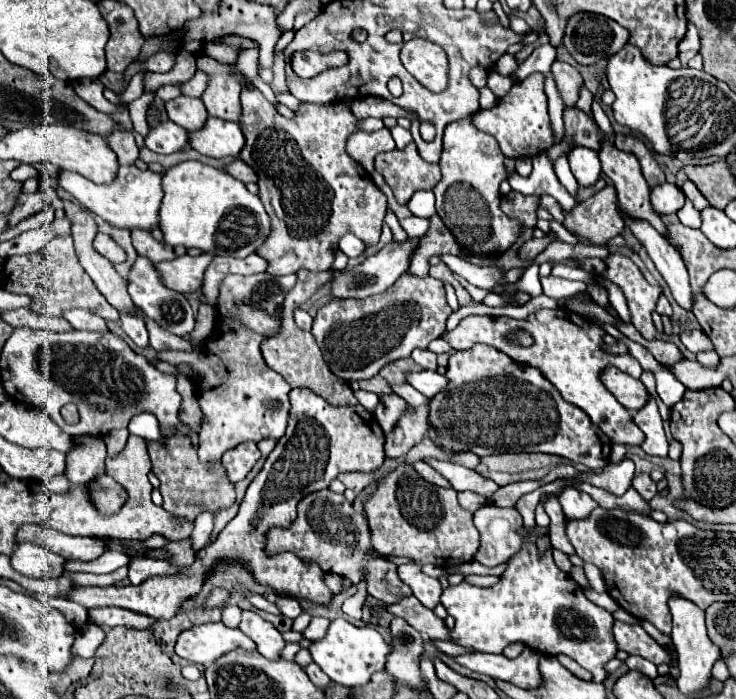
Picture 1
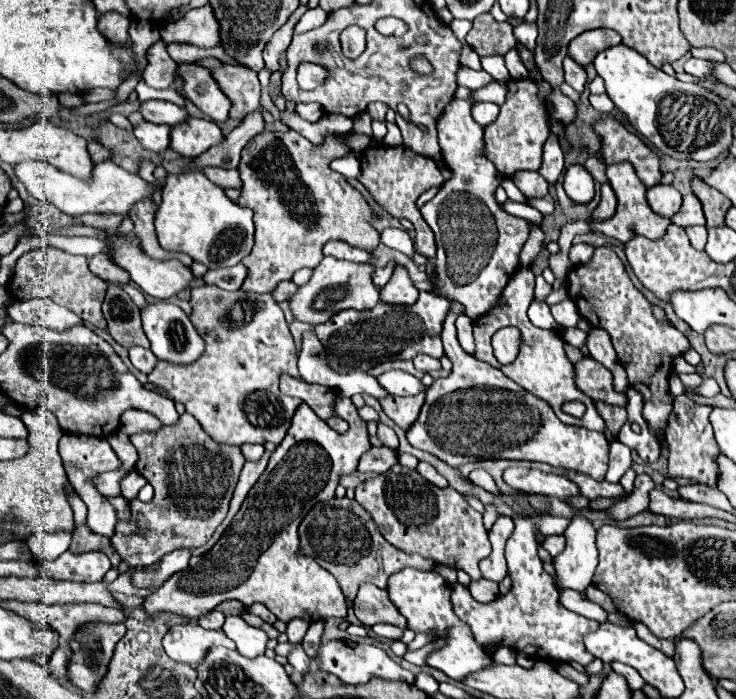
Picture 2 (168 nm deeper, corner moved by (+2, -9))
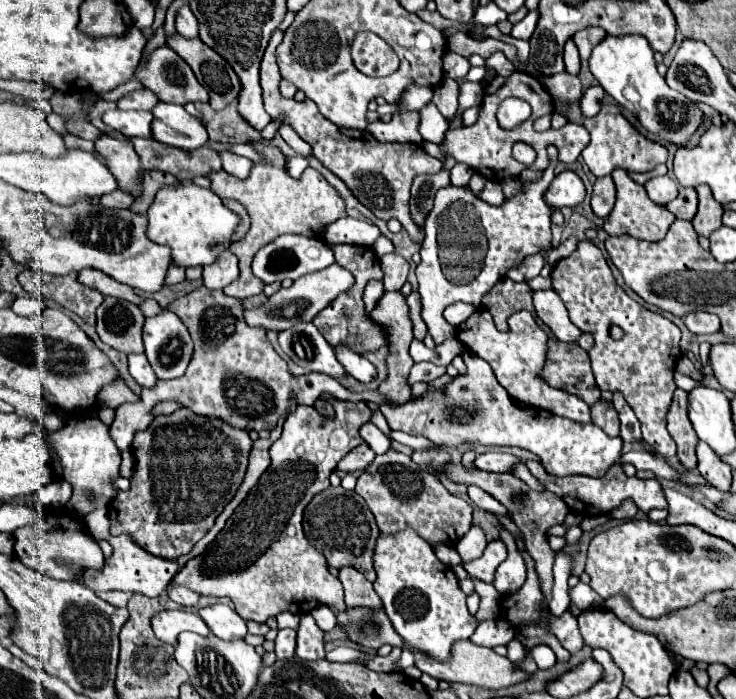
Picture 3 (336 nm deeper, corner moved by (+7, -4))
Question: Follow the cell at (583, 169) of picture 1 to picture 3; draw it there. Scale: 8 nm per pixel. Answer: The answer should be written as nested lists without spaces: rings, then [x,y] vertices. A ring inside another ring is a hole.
[[[562,170],[560,174],[556,174],[556,178],[552,180],[550,188],[544,194],[546,202],[554,208],[562,208],[562,206],[574,208],[584,200],[584,196],[586,196],[584,182],[574,170]]]

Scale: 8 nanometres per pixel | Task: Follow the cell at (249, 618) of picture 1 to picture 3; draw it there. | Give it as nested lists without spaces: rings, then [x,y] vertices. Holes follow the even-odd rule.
[[[214,604],[198,610],[200,618],[208,624],[214,636],[222,640],[232,640],[232,638],[244,638],[248,634],[246,622],[236,614],[234,608],[226,604]]]

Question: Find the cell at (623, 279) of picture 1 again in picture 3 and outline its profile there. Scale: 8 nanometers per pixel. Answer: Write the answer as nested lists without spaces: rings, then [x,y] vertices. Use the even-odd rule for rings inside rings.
[[[590,240],[578,242],[576,250],[568,258],[556,262],[552,272],[552,288],[564,300],[570,320],[582,332],[594,334],[596,344],[588,354],[600,390],[620,390],[642,424],[644,442],[666,458],[674,456],[676,444],[666,430],[664,414],[668,414],[668,406],[676,390],[672,374],[680,356],[680,328],[662,314],[652,312],[632,300],[616,284],[602,250]],[[612,324],[624,330],[620,340],[610,336]]]

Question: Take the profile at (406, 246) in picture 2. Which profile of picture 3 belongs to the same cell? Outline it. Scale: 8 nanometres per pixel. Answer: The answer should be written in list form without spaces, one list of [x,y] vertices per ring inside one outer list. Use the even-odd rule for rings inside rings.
[[[340,218],[332,222],[326,232],[324,240],[328,244],[356,244],[356,246],[372,246],[378,236],[382,236],[380,228],[356,218]]]

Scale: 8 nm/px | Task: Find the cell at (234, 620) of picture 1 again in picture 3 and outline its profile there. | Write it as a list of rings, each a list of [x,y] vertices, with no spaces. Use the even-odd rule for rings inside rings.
[[[168,588],[168,596],[180,604],[180,606],[186,606],[186,608],[196,608],[198,606],[198,600],[200,596],[188,588]]]

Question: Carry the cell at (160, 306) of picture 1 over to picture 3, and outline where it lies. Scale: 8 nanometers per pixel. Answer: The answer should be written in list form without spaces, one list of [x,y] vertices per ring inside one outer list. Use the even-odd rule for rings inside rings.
[[[162,310],[144,322],[144,354],[158,378],[180,378],[192,358],[192,338],[176,314]]]

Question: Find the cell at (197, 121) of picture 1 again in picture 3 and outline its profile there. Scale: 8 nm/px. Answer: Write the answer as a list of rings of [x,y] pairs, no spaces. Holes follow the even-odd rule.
[[[148,88],[130,92],[118,100],[120,110],[148,110],[150,112],[150,110],[154,110],[156,104],[158,104],[158,98]]]

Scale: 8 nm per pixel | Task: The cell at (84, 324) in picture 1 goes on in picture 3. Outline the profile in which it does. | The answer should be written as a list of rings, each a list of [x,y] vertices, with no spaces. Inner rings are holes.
[[[22,296],[22,298],[16,298],[10,308],[12,308],[14,314],[20,314],[20,316],[28,316],[30,318],[30,316],[40,314],[44,310],[44,304],[36,296]]]

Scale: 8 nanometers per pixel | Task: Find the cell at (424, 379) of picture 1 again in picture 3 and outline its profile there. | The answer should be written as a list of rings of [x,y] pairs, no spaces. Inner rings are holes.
[[[338,346],[334,352],[336,352],[336,358],[340,360],[340,364],[346,368],[346,372],[348,372],[350,376],[354,376],[358,382],[368,384],[368,382],[376,380],[376,376],[378,376],[378,374],[376,374],[376,366],[370,364],[364,356],[352,352],[352,350],[346,348],[346,346]]]

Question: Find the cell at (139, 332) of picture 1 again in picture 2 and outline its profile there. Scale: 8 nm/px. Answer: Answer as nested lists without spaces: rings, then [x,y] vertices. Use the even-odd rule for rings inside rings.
[[[131,347],[129,359],[131,359],[133,367],[145,375],[149,375],[157,365],[157,357],[149,349],[141,349],[141,347]]]

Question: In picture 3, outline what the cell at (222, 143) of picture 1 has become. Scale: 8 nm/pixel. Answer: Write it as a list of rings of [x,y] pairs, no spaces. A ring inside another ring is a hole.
[[[160,102],[152,110],[152,114],[154,114],[152,122],[154,140],[180,150],[196,150],[208,142],[208,132],[204,122],[188,114],[184,106]]]

